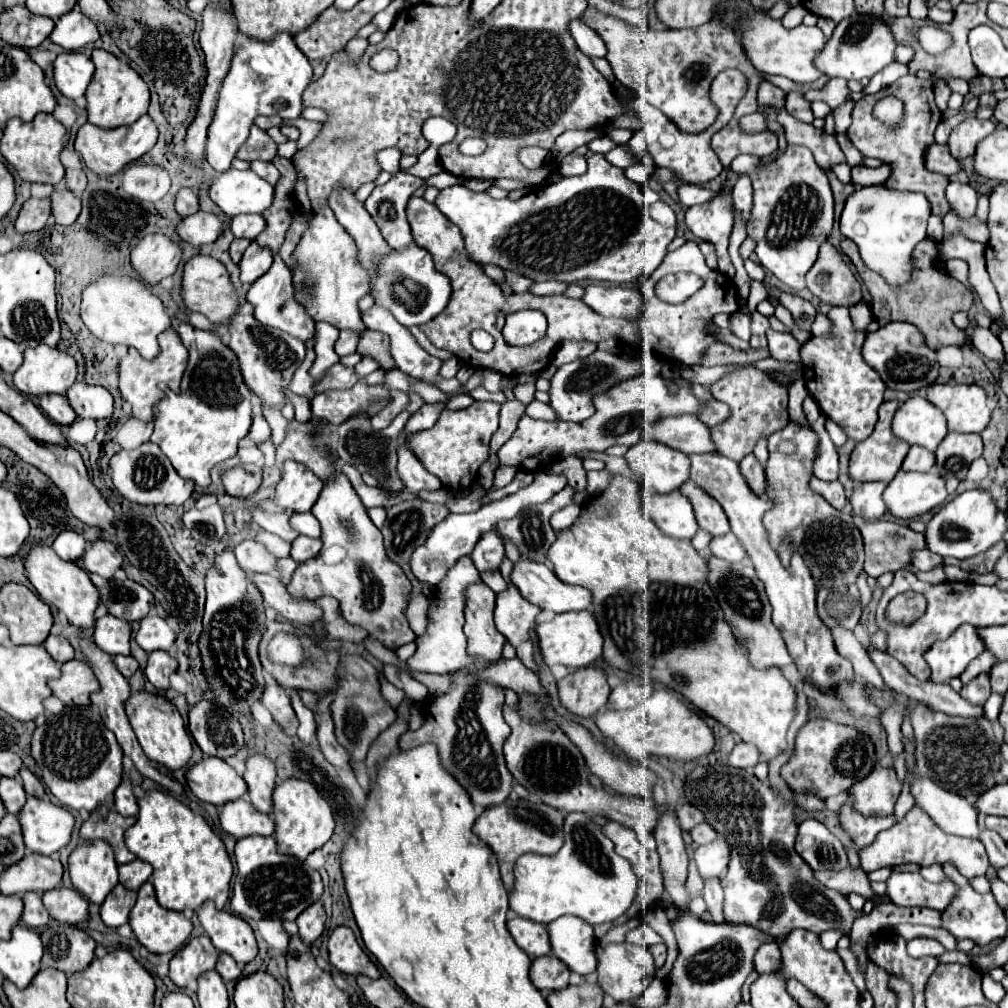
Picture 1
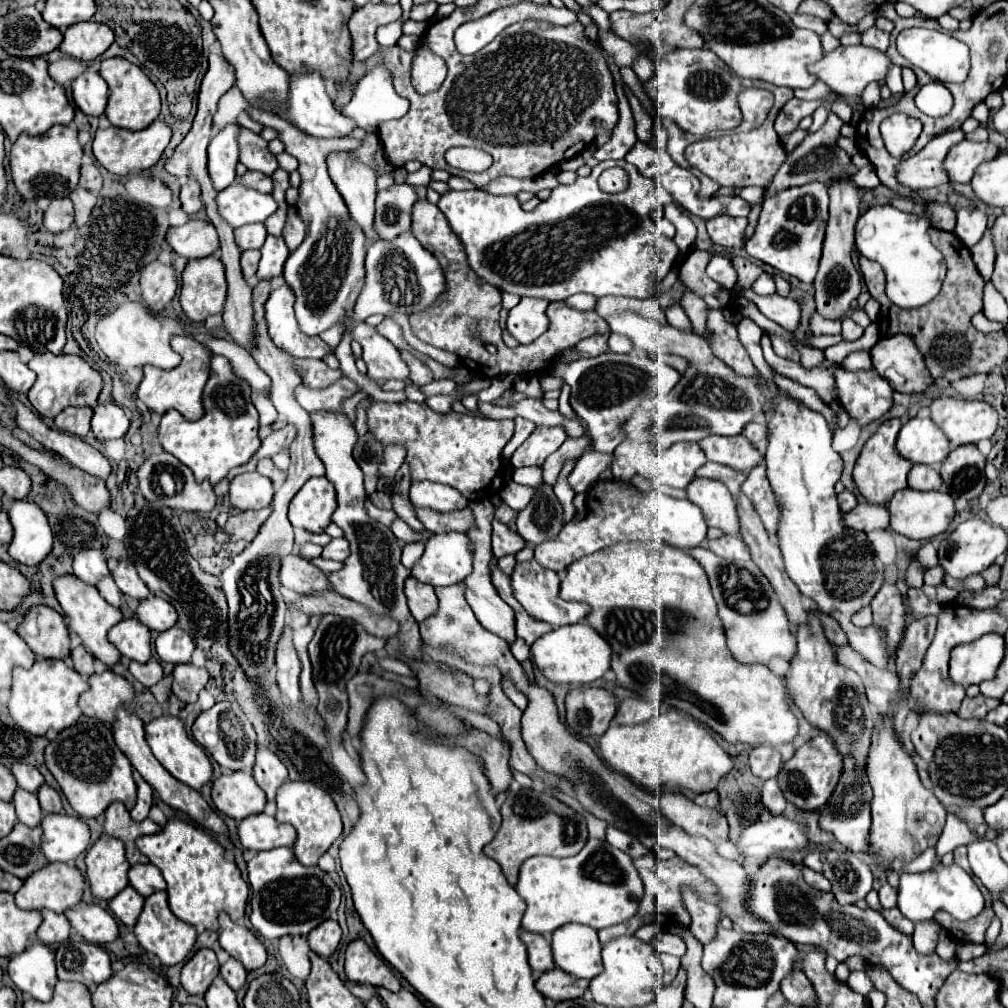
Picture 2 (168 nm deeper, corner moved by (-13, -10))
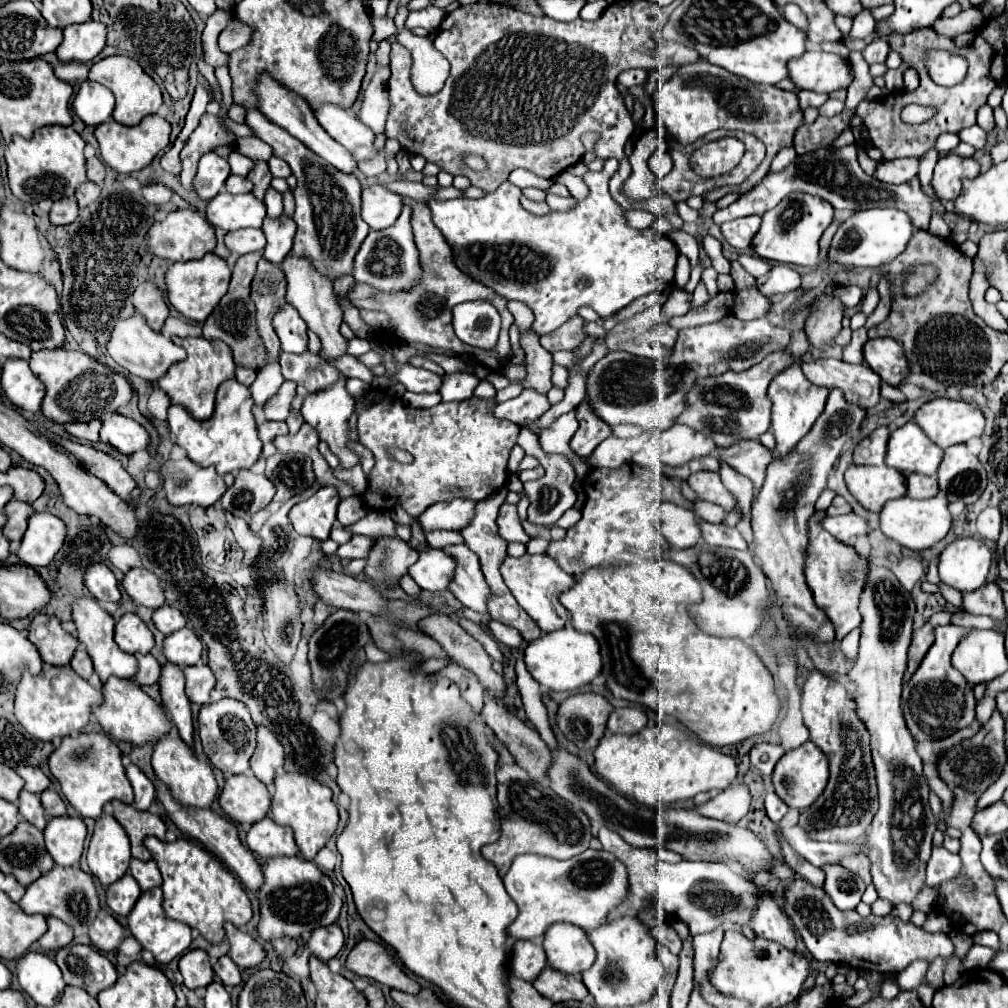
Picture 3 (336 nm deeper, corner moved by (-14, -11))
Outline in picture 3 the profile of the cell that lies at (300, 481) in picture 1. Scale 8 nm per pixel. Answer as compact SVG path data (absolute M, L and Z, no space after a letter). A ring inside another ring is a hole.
M322 486L310 498L298 502L290 510L288 518L298 534L312 536L316 540L326 540L336 520L338 504L340 504L338 490L334 486Z

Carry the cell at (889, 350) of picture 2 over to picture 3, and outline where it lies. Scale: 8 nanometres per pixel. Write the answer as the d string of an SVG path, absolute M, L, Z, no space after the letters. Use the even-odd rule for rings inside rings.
M892 338L868 340L864 346L864 360L884 382L896 388L910 374L910 366L904 356L902 344Z

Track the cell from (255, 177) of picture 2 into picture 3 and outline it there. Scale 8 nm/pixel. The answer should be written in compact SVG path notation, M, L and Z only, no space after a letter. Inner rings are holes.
M230 176L228 180L226 180L226 186L224 186L230 194L244 194L244 192L252 192L252 188L254 188L254 184L250 184L250 180L248 178L244 178L244 176Z

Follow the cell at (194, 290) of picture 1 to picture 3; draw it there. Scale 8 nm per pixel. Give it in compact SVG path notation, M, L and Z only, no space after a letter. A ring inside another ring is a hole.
M206 254L200 260L190 260L190 262L176 262L172 268L166 272L166 286L168 286L168 300L170 304L188 320L194 322L204 322L210 312L218 306L220 298L226 294L230 284L230 268L226 262L216 256L216 254Z

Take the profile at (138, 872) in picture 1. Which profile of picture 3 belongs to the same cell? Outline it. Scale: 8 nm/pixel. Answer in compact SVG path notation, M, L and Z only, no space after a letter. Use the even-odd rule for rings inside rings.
M132 858L130 860L130 874L134 876L134 880L140 884L140 888L144 892L150 890L150 888L162 886L162 876L160 876L160 870L158 870L158 866L156 866L154 860L142 862L142 860Z

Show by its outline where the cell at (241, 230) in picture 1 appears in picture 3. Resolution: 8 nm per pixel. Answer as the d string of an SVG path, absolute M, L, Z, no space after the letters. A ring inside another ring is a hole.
M242 228L242 230L234 230L230 234L226 234L224 238L226 246L230 252L236 254L248 254L248 252L256 252L256 250L264 250L266 246L266 238L264 232L258 228Z

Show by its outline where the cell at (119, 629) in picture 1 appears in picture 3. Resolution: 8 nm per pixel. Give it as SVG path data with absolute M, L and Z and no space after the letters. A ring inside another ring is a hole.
M124 614L116 622L114 640L120 650L128 654L150 654L150 650L154 648L154 636L150 628L136 614Z

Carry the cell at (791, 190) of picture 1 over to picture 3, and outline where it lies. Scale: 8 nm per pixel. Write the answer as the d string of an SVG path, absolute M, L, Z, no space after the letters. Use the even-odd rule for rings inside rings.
M794 194L786 196L776 208L768 210L762 216L762 226L752 240L752 250L764 260L774 260L780 264L796 264L796 266L816 266L818 264L818 242L824 230L832 224L834 208L810 194Z

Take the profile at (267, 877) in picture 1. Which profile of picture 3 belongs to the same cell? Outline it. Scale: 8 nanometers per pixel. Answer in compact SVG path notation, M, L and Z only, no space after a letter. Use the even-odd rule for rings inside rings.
M278 856L270 858L262 866L264 884L258 890L260 900L260 924L258 934L262 940L272 942L274 938L302 938L318 926L330 926L338 920L342 900L334 892L332 880L320 872L314 862L302 860L300 856Z

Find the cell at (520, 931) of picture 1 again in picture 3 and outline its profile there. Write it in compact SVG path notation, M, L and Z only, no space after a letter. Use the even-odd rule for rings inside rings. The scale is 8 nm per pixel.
M516 940L512 948L512 960L510 960L512 976L532 982L538 978L538 974L544 968L546 968L544 948L530 940Z

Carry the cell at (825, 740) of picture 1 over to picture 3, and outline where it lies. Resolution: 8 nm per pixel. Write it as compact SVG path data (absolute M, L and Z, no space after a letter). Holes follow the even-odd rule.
M804 742L802 746L788 750L776 764L774 774L772 774L772 784L776 794L790 806L790 808L798 808L798 810L806 810L810 808L810 804L814 804L814 800L824 792L826 784L828 784L828 760L826 754L820 752L820 748L814 742Z

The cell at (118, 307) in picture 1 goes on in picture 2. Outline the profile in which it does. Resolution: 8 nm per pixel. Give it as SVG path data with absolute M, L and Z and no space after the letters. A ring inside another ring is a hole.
M123 303L99 321L95 337L97 337L101 351L109 357L109 361L123 369L143 367L143 365L173 369L181 363L181 355L175 353L169 345L169 339L177 333L181 333L181 325L175 319L153 315L141 303Z

